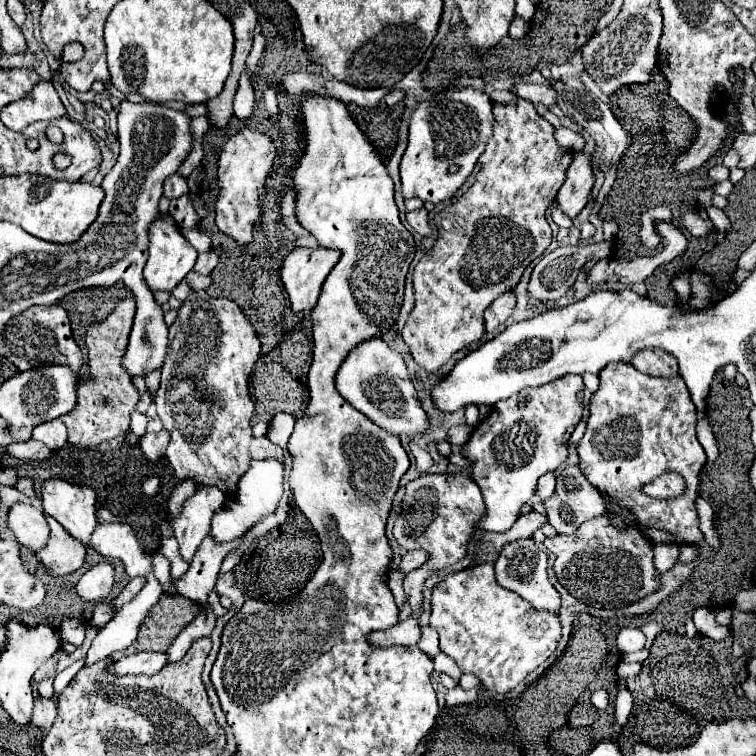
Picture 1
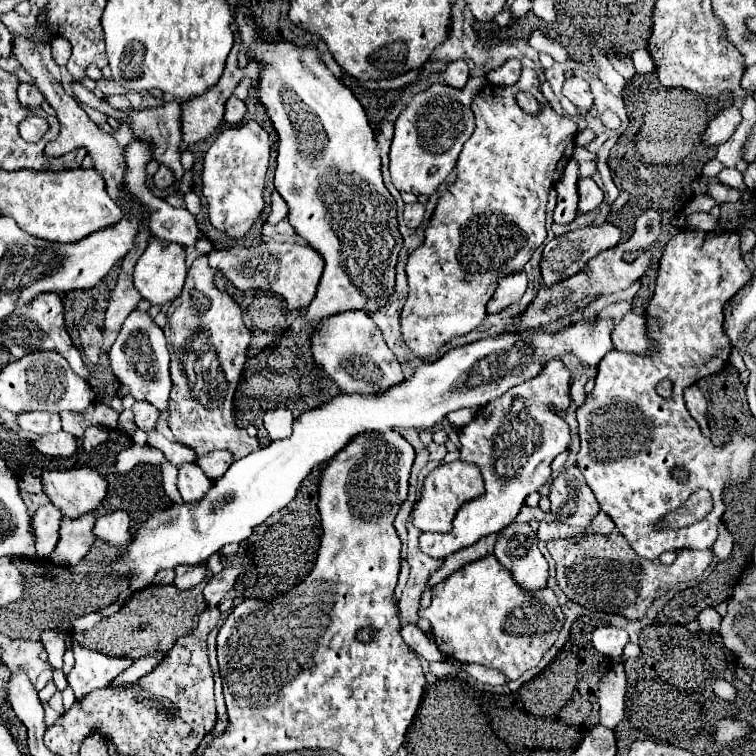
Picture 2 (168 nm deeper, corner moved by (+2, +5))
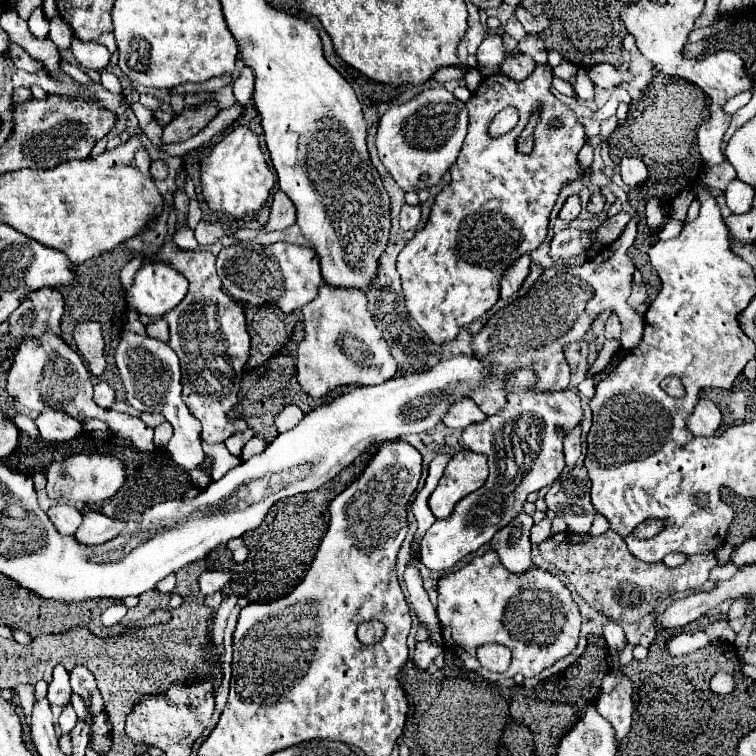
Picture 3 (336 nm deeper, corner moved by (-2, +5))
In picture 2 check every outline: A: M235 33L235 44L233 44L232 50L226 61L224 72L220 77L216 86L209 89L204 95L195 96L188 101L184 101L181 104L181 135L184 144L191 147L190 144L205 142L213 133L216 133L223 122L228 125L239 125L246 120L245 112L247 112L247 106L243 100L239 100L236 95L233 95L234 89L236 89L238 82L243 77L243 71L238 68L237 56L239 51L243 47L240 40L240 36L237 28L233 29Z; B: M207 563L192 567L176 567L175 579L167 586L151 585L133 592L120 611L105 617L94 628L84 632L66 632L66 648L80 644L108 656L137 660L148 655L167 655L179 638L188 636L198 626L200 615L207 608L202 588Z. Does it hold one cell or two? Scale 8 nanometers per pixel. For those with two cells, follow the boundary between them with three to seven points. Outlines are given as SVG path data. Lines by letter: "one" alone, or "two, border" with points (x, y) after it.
A: two, border (233, 95), (225, 102), (223, 121)
B: two, border (173, 582), (179, 589), (188, 589), (199, 584)

